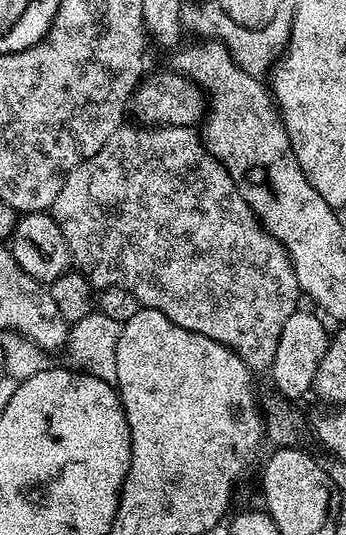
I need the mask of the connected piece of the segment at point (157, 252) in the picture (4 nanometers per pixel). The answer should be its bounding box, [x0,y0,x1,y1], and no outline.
[51,124,303,369]

